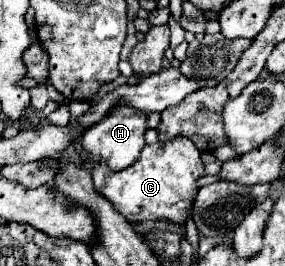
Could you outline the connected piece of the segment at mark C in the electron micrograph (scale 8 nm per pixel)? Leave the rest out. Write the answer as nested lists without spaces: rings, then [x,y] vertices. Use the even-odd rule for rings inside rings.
[[[178,136],[178,140],[146,144],[140,158],[120,170],[114,172],[106,166],[106,160],[100,160],[94,170],[94,186],[96,190],[112,202],[112,206],[132,224],[140,220],[172,220],[186,222],[190,214],[190,206],[196,196],[196,180],[204,176],[204,166],[200,160],[200,150],[192,144],[192,140]]]

